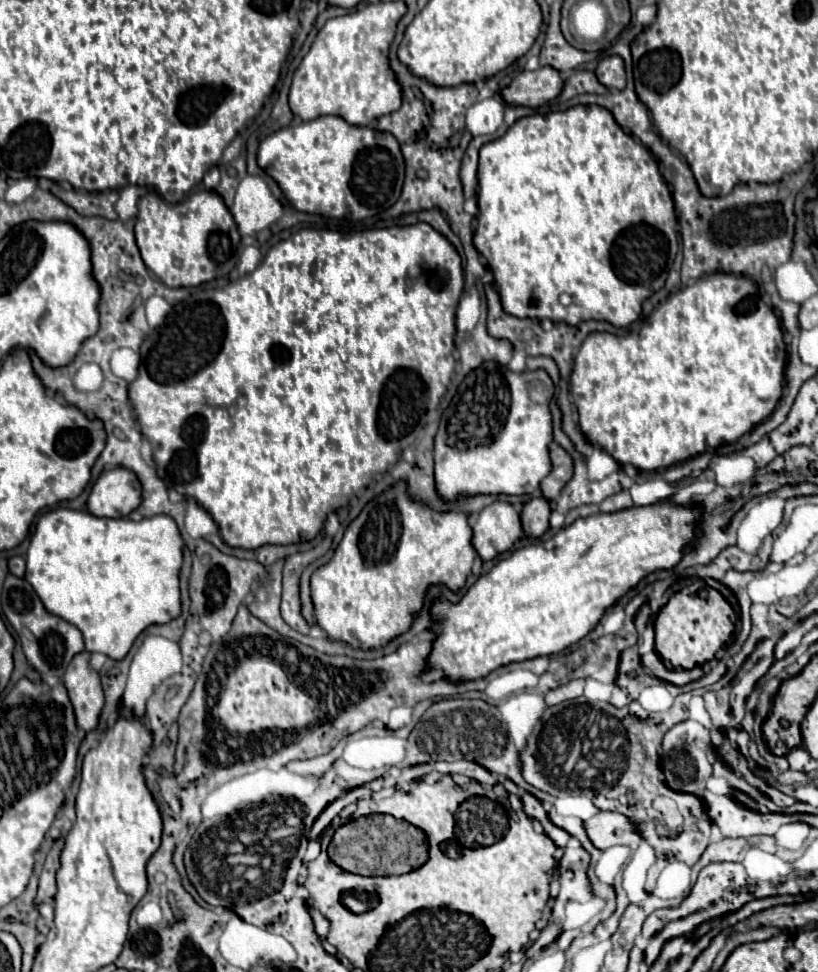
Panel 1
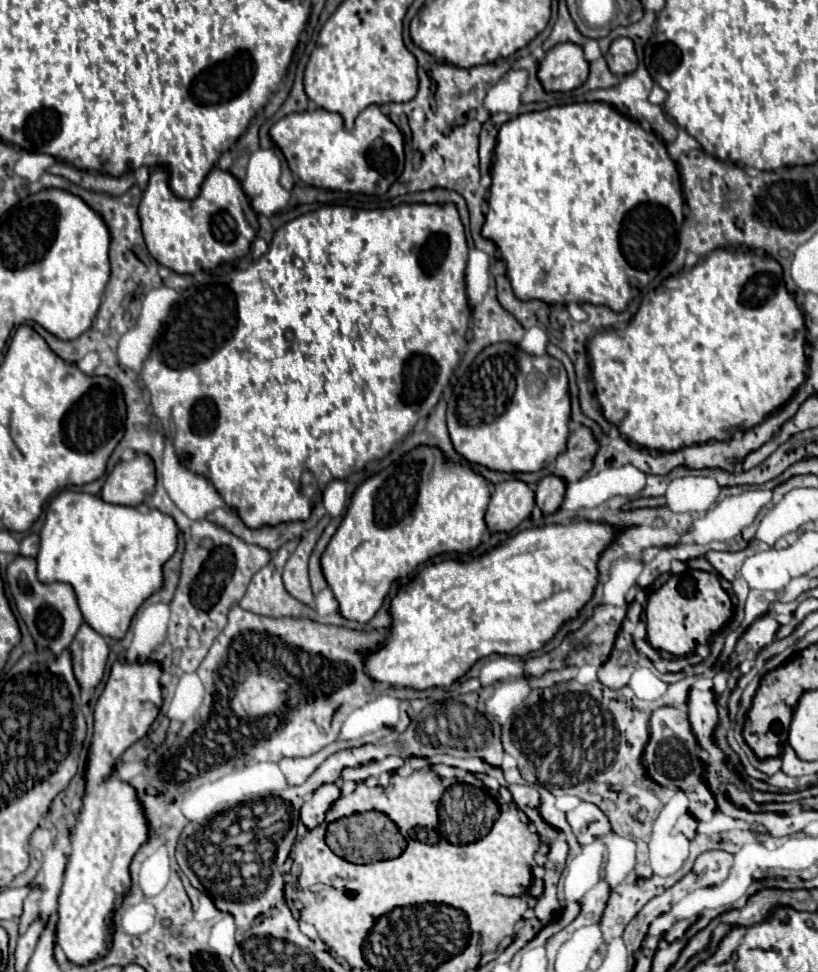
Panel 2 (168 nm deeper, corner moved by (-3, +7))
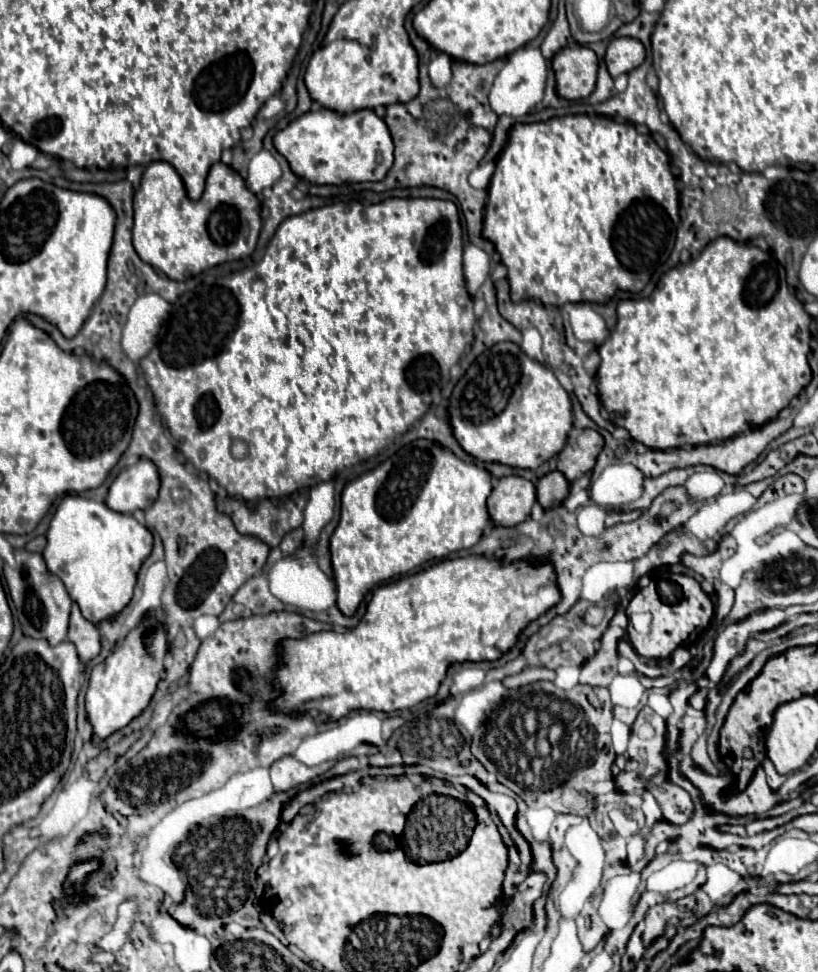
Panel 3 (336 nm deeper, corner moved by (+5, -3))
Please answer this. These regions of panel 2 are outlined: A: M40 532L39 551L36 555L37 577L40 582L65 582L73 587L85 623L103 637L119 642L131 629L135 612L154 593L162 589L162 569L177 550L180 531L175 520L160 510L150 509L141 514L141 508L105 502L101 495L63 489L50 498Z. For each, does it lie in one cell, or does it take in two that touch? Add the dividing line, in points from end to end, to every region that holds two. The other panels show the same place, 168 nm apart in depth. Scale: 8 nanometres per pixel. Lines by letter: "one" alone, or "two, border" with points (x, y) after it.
A: one

